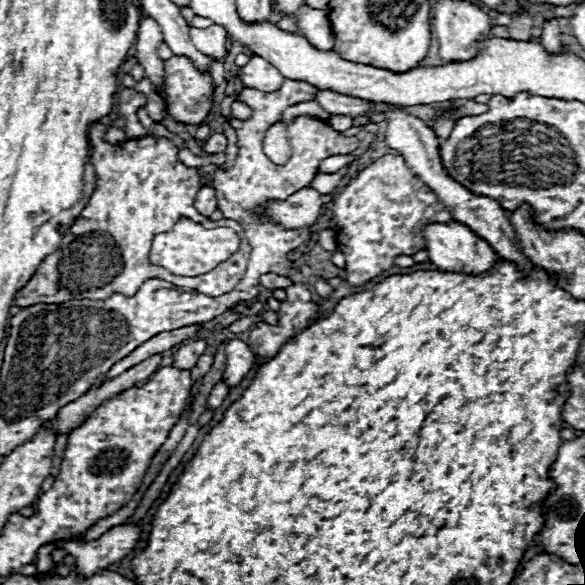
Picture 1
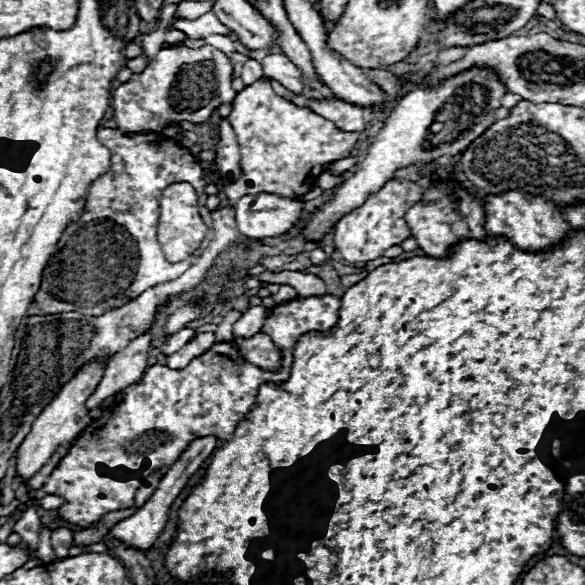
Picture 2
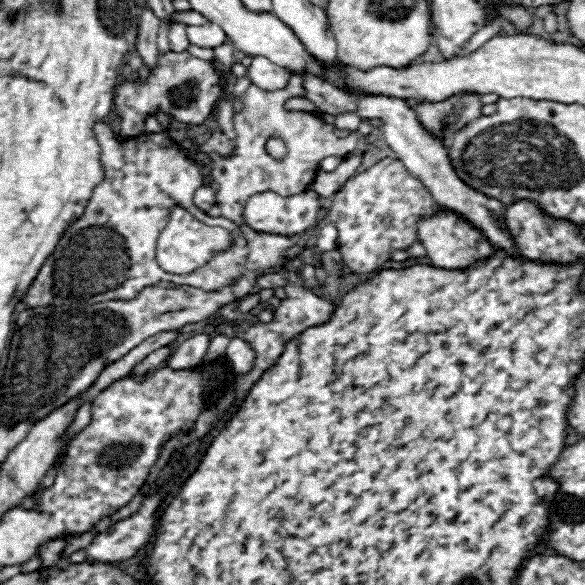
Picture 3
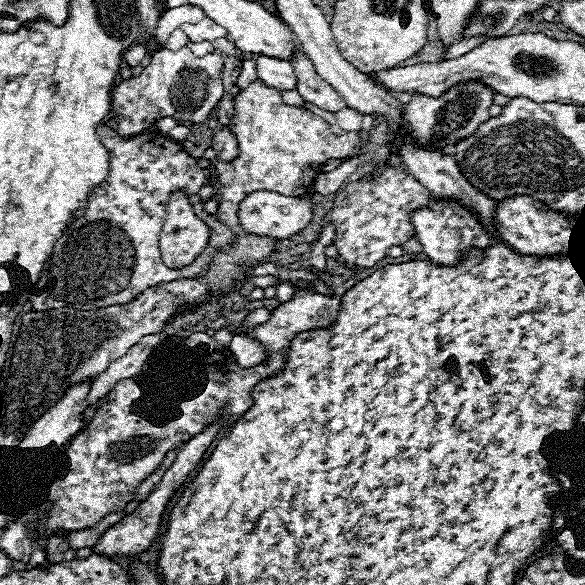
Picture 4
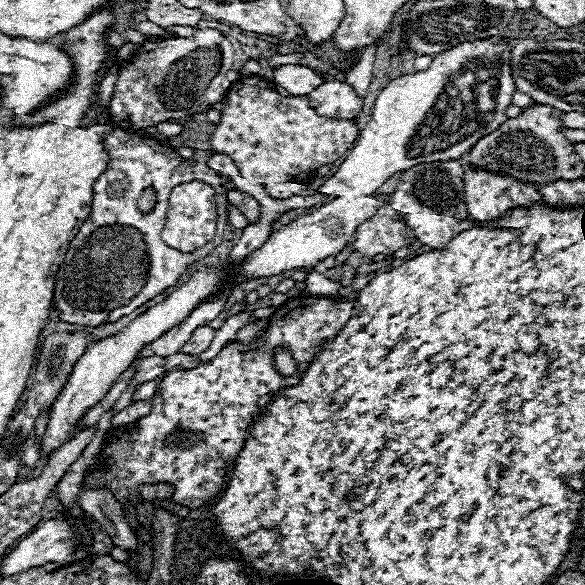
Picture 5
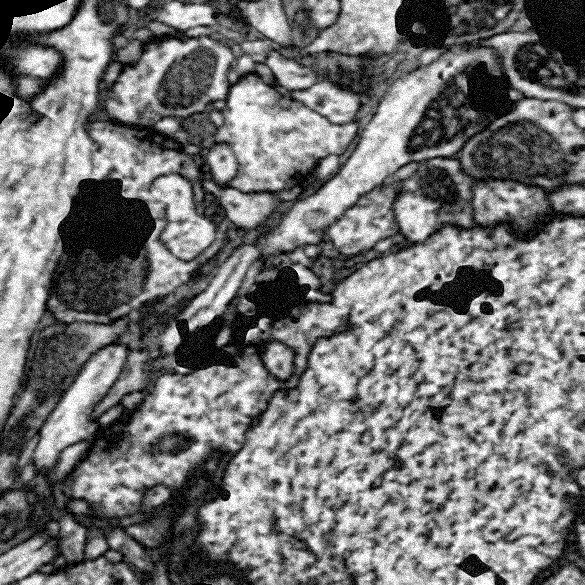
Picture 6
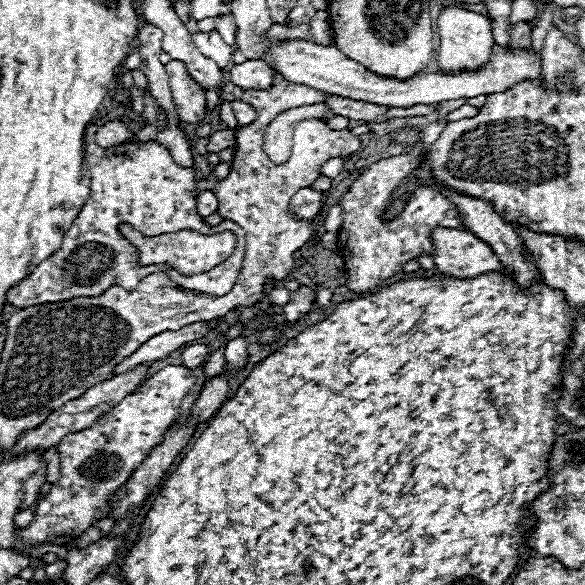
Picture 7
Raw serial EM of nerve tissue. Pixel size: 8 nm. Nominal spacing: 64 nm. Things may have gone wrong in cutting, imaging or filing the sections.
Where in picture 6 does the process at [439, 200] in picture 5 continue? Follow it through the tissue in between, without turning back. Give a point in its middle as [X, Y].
[439, 192]

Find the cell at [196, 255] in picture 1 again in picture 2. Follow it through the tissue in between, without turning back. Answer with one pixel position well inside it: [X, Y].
[182, 230]

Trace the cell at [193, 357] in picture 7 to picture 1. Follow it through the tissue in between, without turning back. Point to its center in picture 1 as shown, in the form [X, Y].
[187, 356]

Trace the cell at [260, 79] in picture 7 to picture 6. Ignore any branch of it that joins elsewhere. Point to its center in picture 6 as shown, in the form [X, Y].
[288, 73]

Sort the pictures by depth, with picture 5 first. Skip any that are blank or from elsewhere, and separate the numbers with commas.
5, 6, 2, 4, 3, 1, 7

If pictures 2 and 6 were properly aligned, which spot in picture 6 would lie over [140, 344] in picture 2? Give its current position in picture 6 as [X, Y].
[149, 349]

